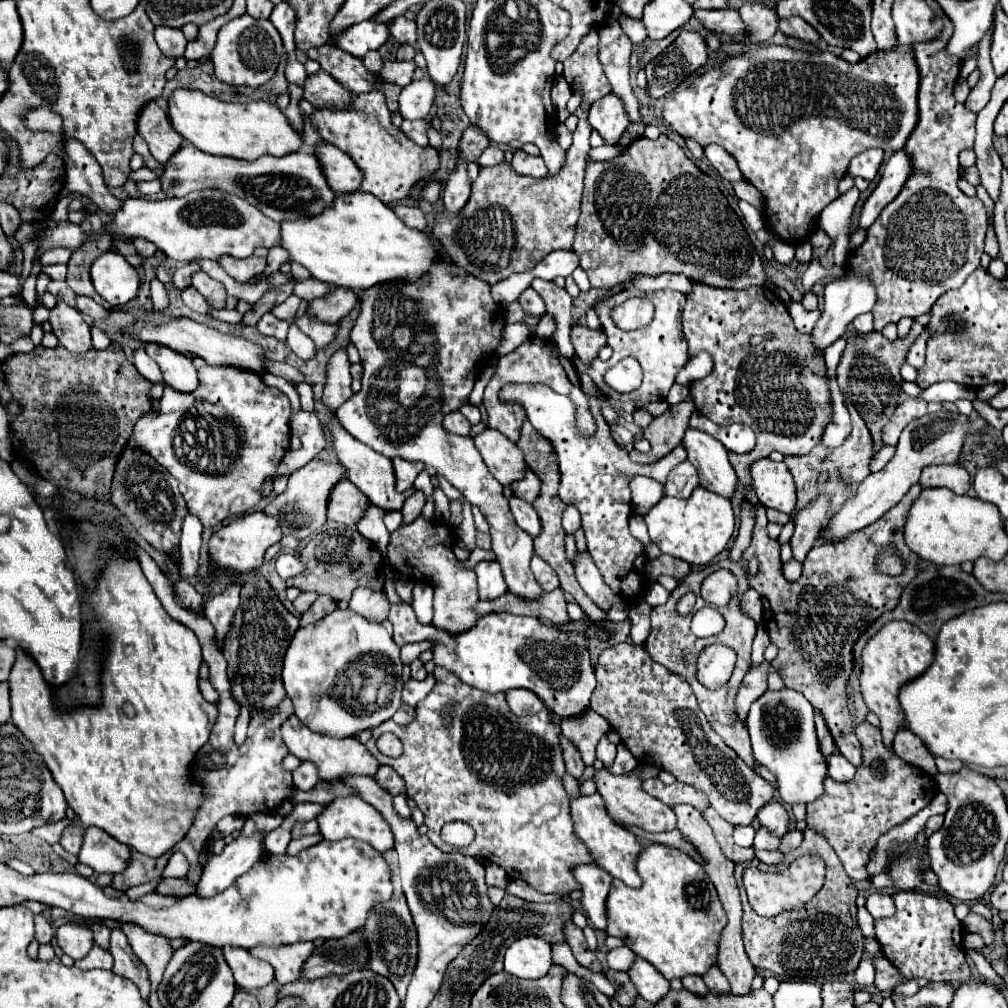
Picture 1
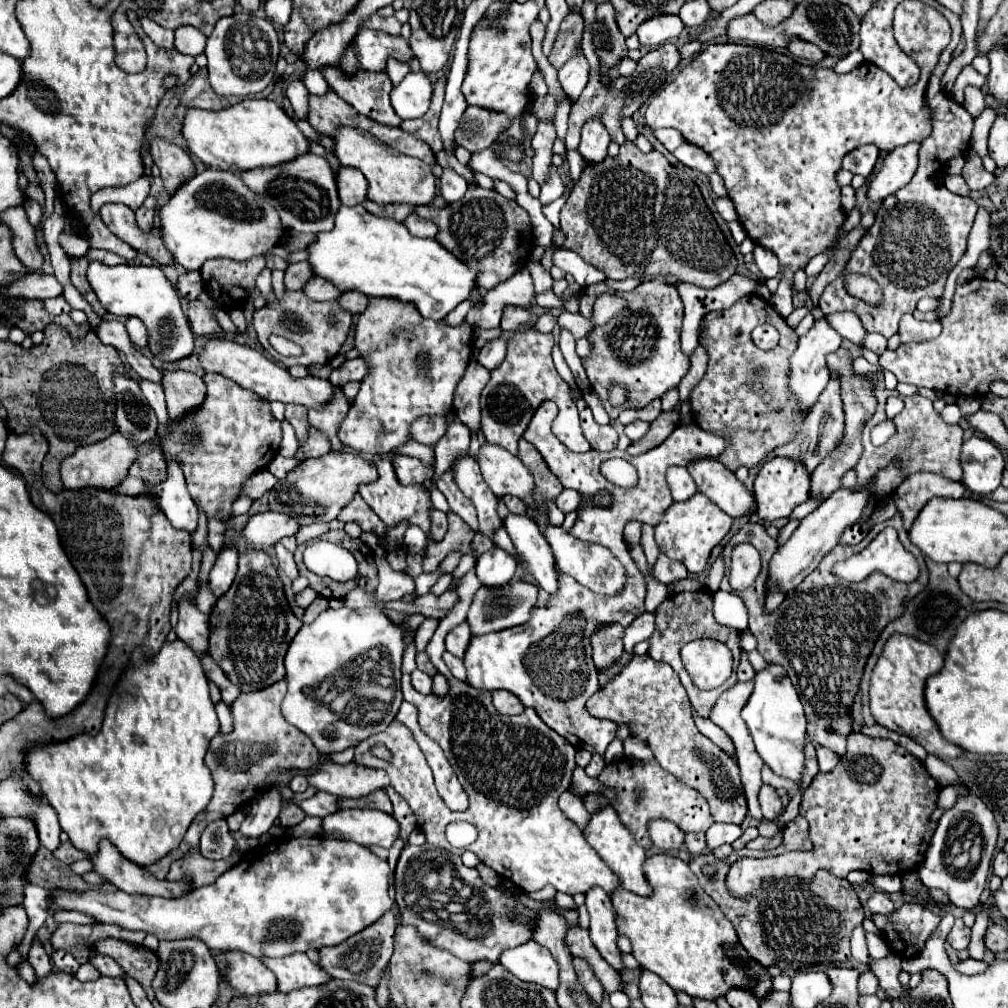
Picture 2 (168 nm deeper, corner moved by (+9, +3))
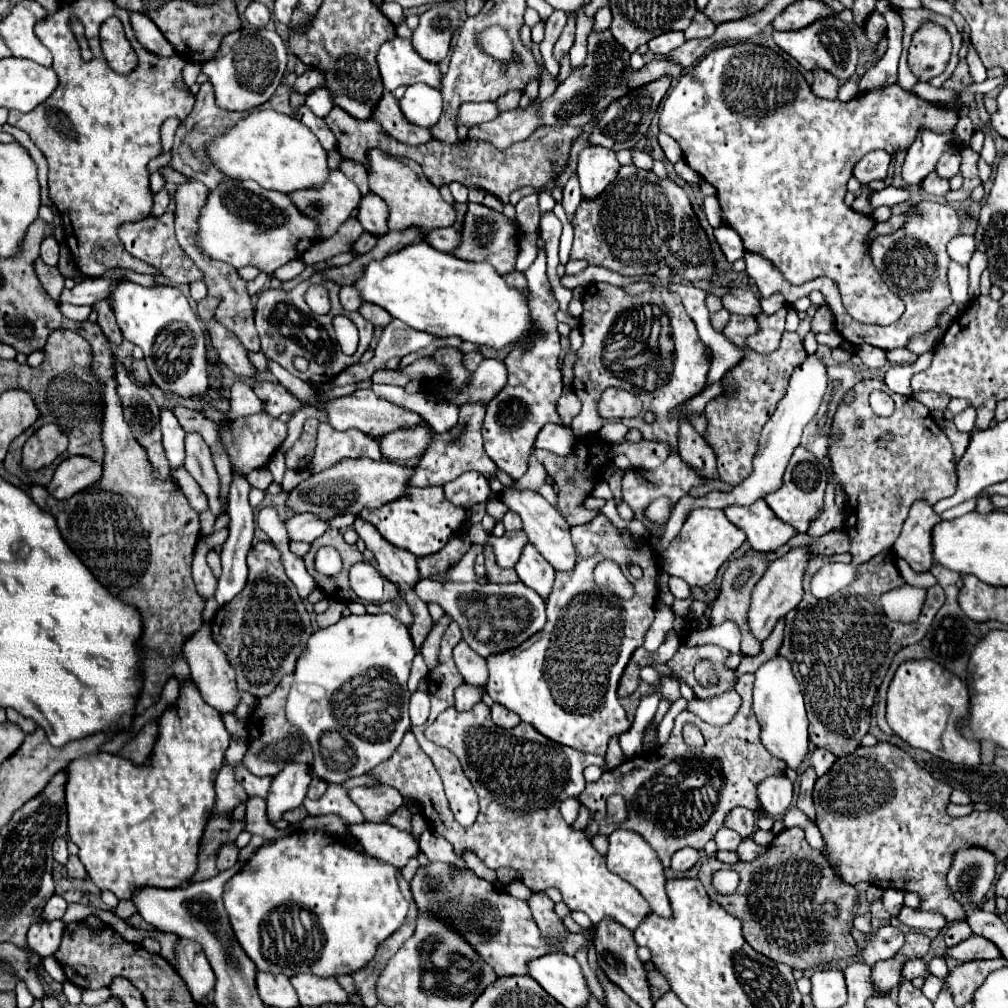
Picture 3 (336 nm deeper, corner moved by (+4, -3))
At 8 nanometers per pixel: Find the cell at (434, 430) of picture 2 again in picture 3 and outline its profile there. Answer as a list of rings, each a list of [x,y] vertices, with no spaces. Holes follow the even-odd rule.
[[[414,427],[414,429],[400,429],[396,433],[384,435],[380,443],[380,451],[388,461],[406,461],[416,455],[422,455],[432,441],[432,429],[428,427]]]

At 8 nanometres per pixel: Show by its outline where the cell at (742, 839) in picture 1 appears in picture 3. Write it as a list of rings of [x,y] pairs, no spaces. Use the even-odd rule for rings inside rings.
[[[722,827],[722,829],[716,833],[714,841],[716,841],[718,849],[728,849],[728,851],[732,851],[732,849],[736,849],[736,847],[738,847],[738,843],[740,843],[742,839],[740,839],[740,835],[738,835],[736,831]]]

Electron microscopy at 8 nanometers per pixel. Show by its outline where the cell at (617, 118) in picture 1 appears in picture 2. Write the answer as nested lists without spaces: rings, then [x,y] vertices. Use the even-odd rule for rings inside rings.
[[[589,119],[589,123],[585,123],[581,129],[581,143],[577,149],[587,163],[597,163],[607,157],[609,143],[611,137],[607,135],[603,123],[599,123],[599,119]]]

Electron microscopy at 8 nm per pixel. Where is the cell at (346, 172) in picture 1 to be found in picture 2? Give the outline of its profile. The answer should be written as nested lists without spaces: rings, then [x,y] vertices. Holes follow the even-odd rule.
[[[341,165],[337,169],[337,193],[339,193],[341,205],[363,203],[367,195],[367,181],[361,175],[361,171]]]

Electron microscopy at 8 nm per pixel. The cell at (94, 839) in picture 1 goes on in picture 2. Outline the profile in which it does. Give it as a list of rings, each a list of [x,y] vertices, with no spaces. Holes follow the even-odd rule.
[[[103,839],[103,843],[99,845],[99,851],[95,855],[89,857],[93,863],[93,871],[97,871],[103,879],[107,879],[109,883],[113,883],[117,889],[125,891],[125,893],[139,893],[139,895],[159,895],[159,897],[179,897],[185,891],[189,891],[191,887],[187,887],[185,883],[171,883],[171,881],[159,881],[155,879],[151,873],[147,873],[145,869],[141,869],[135,863],[129,863],[129,859],[123,859],[123,855],[119,855],[119,851],[115,851],[113,843],[107,843],[107,839]]]

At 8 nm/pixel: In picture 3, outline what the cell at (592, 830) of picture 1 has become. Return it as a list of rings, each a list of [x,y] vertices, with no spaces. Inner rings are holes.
[[[614,831],[610,835],[610,847],[608,847],[608,869],[612,873],[616,873],[618,877],[622,877],[624,881],[628,881],[630,885],[634,885],[642,897],[650,903],[650,909],[660,915],[660,917],[672,917],[672,907],[670,907],[670,899],[666,895],[666,875],[664,875],[664,867],[660,865],[660,859],[656,857],[654,849],[638,835],[632,831]]]

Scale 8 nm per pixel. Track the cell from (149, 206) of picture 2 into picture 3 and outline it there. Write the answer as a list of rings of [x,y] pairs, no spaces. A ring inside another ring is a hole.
[[[162,187],[156,195],[154,195],[154,213],[152,217],[160,217],[160,213],[164,213],[170,205],[170,193]]]

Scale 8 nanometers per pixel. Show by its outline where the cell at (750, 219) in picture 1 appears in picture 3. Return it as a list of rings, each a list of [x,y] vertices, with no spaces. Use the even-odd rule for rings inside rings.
[[[704,197],[704,213],[706,213],[706,219],[708,219],[708,223],[712,227],[724,225],[722,211],[720,211],[720,205],[718,205],[718,199],[716,197]]]

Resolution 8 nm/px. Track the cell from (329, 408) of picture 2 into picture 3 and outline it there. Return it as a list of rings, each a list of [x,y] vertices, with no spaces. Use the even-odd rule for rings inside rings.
[[[320,423],[316,451],[310,461],[312,473],[320,473],[342,459],[358,459],[358,457],[382,459],[378,441],[364,435],[358,429],[336,431],[328,423]]]

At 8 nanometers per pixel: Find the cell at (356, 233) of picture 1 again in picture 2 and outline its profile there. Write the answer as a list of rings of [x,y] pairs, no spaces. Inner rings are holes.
[[[363,205],[341,207],[331,231],[319,233],[307,247],[309,265],[317,277],[329,279],[341,291],[361,291],[373,297],[411,301],[423,317],[445,319],[475,287],[475,271],[435,239],[421,239],[389,217],[377,217]]]

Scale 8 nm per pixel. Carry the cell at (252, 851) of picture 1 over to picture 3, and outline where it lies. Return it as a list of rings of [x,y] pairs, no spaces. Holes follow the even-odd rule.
[[[288,763],[272,781],[268,793],[268,821],[276,823],[282,819],[284,811],[302,805],[308,785],[312,781],[312,769],[306,763]]]

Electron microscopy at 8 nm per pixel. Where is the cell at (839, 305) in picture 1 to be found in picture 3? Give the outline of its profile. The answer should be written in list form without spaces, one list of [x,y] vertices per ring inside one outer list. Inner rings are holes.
[[[810,355],[790,377],[790,385],[788,385],[788,393],[786,397],[778,403],[778,409],[776,413],[770,417],[770,421],[764,425],[762,429],[762,437],[760,437],[760,447],[758,447],[758,453],[756,453],[756,459],[754,459],[754,471],[748,479],[744,479],[738,487],[734,487],[730,493],[724,493],[724,491],[710,491],[708,495],[700,497],[700,499],[692,499],[690,495],[682,497],[678,501],[678,505],[674,507],[672,511],[672,519],[668,521],[666,525],[666,531],[664,535],[660,537],[660,547],[666,549],[672,541],[672,537],[676,537],[680,533],[680,527],[686,519],[686,515],[692,511],[692,509],[698,509],[698,507],[710,507],[710,509],[726,509],[730,505],[742,505],[742,507],[748,507],[752,505],[754,501],[758,499],[764,499],[768,493],[774,493],[776,489],[780,489],[782,485],[782,475],[784,475],[784,469],[792,457],[792,451],[800,445],[800,435],[802,435],[802,429],[810,423],[810,419],[816,415],[816,409],[826,393],[826,385],[828,385],[828,377],[826,377],[826,367],[818,361],[816,355]]]

